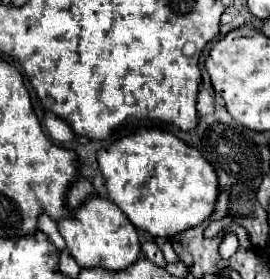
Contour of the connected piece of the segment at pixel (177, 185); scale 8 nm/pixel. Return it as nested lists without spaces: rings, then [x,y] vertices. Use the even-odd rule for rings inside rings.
[[[138,128],[134,134],[98,150],[98,166],[106,180],[110,200],[116,202],[138,230],[150,236],[172,238],[182,230],[198,226],[214,210],[218,196],[214,168],[196,148],[184,144],[170,132]]]

